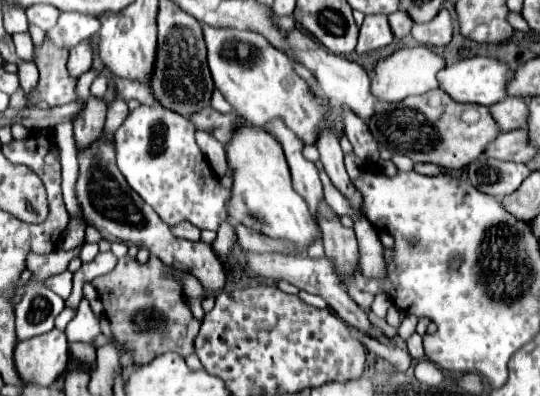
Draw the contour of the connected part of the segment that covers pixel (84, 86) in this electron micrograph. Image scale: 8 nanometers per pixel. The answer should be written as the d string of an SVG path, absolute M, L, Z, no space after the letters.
M90 69L90 71L86 71L78 79L78 85L76 85L76 103L84 103L90 97L90 83L96 79L96 75L98 75L98 71Z

